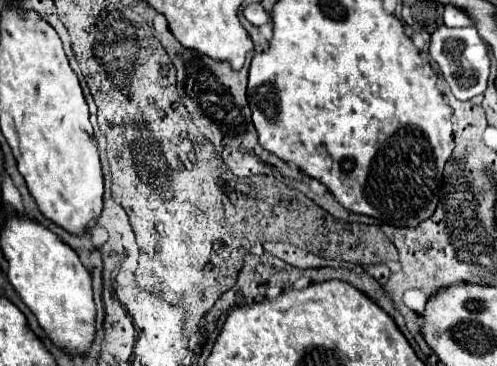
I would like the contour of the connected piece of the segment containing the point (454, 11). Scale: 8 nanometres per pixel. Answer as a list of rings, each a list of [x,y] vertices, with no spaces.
[[[445,6],[443,20],[445,20],[445,24],[447,24],[449,28],[451,28],[451,26],[473,26],[471,16],[469,16],[469,14],[463,14],[463,10],[459,10],[457,6]]]

